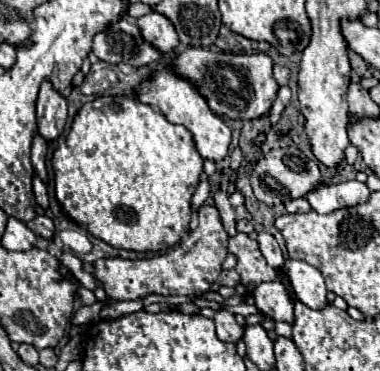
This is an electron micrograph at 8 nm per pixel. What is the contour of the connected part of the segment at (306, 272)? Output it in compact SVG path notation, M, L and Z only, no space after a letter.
M286 260L286 274L290 278L292 292L300 302L308 308L324 308L326 306L326 284L318 268L302 262L302 260Z

